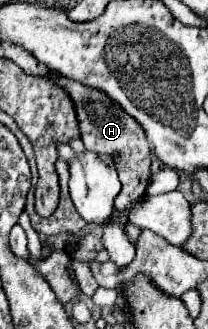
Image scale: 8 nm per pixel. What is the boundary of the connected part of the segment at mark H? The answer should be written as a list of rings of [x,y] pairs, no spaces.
[[[52,71],[60,85],[70,93],[74,105],[76,105],[76,113],[78,113],[78,121],[80,121],[80,133],[82,133],[82,141],[86,147],[94,147],[94,151],[104,153],[104,155],[118,155],[118,175],[122,181],[122,191],[118,195],[118,199],[124,199],[124,211],[132,207],[134,201],[140,199],[140,195],[146,191],[146,185],[150,181],[150,143],[144,137],[144,131],[140,129],[140,125],[126,115],[112,99],[108,99],[102,91],[84,87],[82,83],[76,83],[72,79],[66,79],[62,75],[58,75],[56,71]]]

